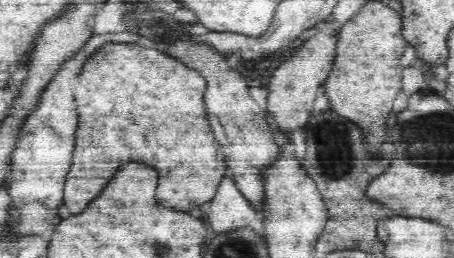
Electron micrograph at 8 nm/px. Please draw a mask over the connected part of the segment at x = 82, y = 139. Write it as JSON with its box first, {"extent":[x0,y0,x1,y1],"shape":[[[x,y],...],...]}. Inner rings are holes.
{"extent":[64,41,225,214],"shape":[[[109,41],[102,44],[91,56],[86,58],[82,69],[74,83],[74,100],[77,108],[75,131],[75,150],[71,170],[66,174],[64,182],[64,213],[77,214],[103,190],[103,182],[113,174],[119,162],[127,162],[127,158],[143,160],[157,168],[157,202],[163,206],[179,206],[179,210],[189,210],[195,204],[207,202],[215,196],[219,182],[225,176],[223,164],[223,148],[213,136],[209,120],[203,108],[203,92],[205,81],[201,73],[180,61],[163,53],[156,46],[142,43],[118,43]],[[101,120],[133,120],[133,122],[101,122]],[[139,126],[139,134],[131,134],[133,128]],[[131,138],[135,138],[133,154],[127,152],[131,146]]]}

